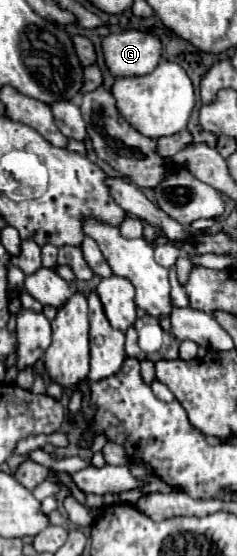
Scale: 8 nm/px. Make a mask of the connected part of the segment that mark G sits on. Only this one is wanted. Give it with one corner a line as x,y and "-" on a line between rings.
126,29
122,33
110,33
102,41
102,51
112,75
148,75
162,57
162,43
152,33

